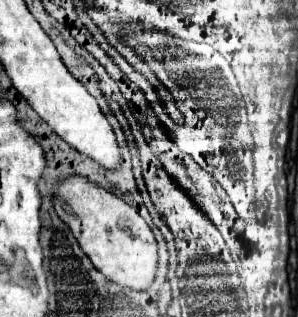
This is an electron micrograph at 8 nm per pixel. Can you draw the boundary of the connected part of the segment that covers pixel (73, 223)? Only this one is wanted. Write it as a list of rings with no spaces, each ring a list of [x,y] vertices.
[[[69,176],[69,180],[63,180],[53,192],[53,208],[103,276],[133,290],[147,290],[153,284],[159,258],[157,242],[151,228],[133,206],[111,190],[85,180],[85,176]]]

